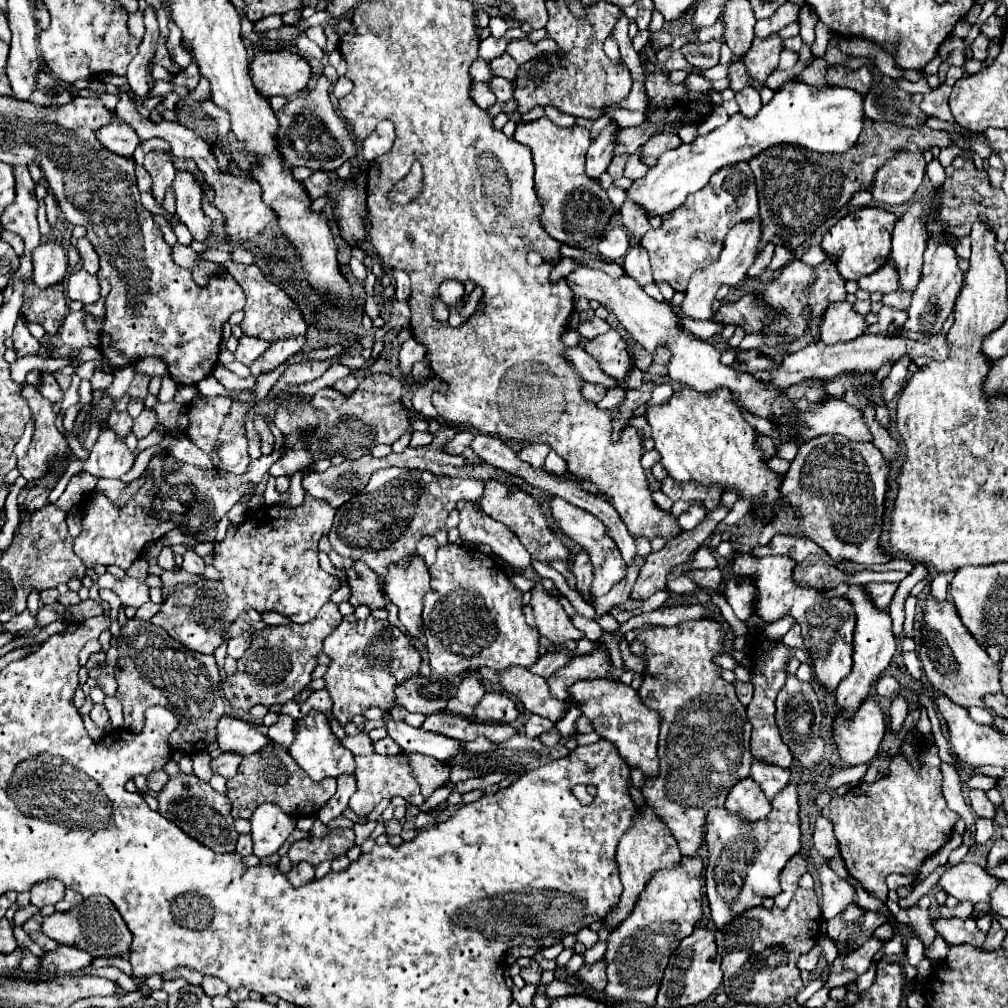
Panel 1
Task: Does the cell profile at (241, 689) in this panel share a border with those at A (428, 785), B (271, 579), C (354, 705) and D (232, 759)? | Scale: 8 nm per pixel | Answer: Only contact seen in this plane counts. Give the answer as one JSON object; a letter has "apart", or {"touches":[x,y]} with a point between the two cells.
{"A":"apart","B":{"touches":[312,618]},"C":{"touches":[330,633]},"D":"apart"}

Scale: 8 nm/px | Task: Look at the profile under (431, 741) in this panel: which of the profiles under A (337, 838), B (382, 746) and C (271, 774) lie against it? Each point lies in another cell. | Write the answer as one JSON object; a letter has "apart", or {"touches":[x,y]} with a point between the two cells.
{"A":"apart","B":{"touches":[395,743]},"C":"apart"}

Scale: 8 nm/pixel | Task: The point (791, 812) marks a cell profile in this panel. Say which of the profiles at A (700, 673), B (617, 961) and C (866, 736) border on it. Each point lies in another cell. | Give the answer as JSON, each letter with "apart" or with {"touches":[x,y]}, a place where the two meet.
{"A":{"touches":[704,821]},"B":{"touches":[704,877]},"C":"apart"}

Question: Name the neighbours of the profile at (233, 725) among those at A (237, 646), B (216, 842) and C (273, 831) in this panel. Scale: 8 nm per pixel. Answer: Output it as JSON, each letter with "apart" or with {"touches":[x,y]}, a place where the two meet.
{"A":"apart","B":"apart","C":"apart"}

